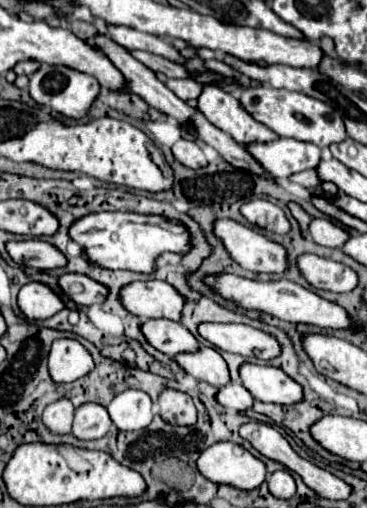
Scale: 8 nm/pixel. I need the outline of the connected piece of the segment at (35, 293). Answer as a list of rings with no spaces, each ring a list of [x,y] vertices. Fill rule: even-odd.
[[[31,281],[31,283],[23,285],[19,291],[19,309],[23,311],[23,315],[29,321],[47,319],[47,317],[55,315],[57,311],[61,311],[63,307],[65,307],[65,303],[61,301],[61,297],[45,283]]]

